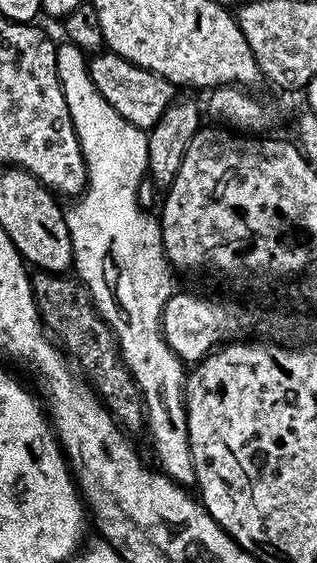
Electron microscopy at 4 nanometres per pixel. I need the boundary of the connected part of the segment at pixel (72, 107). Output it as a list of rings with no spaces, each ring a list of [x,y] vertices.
[[[63,66],[59,69],[59,81],[83,151],[83,161],[87,163],[87,187],[72,203],[76,204],[72,206],[71,212],[69,208],[66,213],[75,255],[73,268],[78,279],[90,290],[91,300],[103,315],[103,321],[113,330],[123,361],[126,362],[127,369],[131,371],[131,376],[143,395],[145,424],[148,429],[151,427],[151,436],[155,439],[158,467],[178,484],[191,486],[195,484],[195,467],[189,446],[185,364],[167,345],[167,340],[163,336],[163,311],[169,298],[177,290],[177,284],[171,277],[172,265],[163,251],[163,230],[160,221],[156,217],[154,220],[151,217],[152,213],[138,204],[139,181],[148,175],[148,133],[142,128],[133,126],[125,118],[121,118],[117,110],[113,110],[111,103],[95,89],[90,71],[83,70],[80,76],[75,76],[71,80],[70,70]]]

